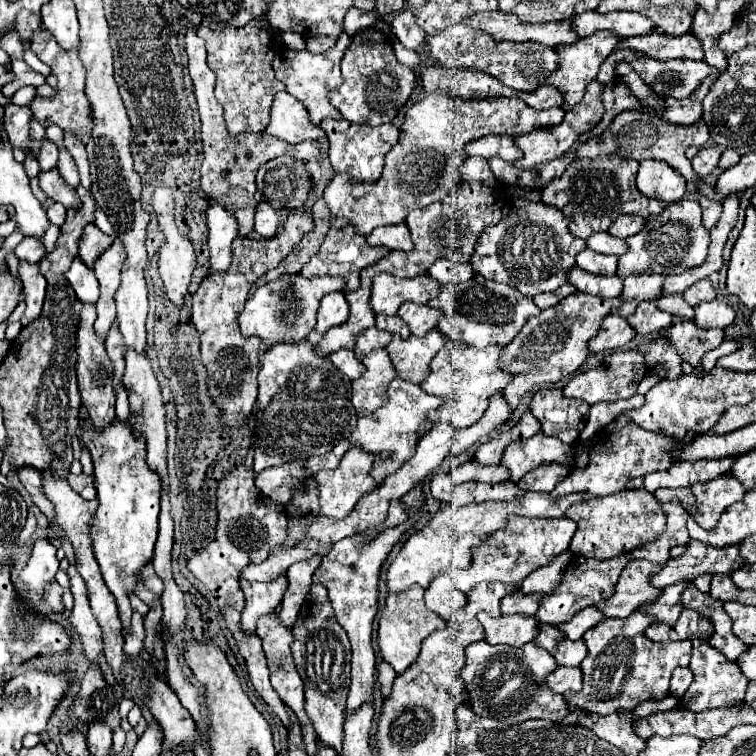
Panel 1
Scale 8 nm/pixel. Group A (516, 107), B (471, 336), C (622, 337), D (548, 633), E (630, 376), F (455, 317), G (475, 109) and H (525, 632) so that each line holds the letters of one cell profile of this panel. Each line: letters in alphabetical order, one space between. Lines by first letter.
A G
B F
C
D
E
H

